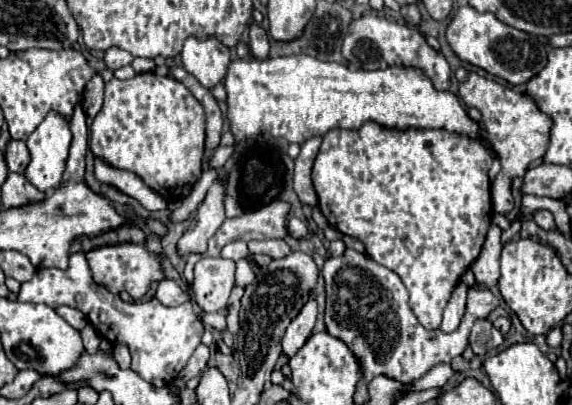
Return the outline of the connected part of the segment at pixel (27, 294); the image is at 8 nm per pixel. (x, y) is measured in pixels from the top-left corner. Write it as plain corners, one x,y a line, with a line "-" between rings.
72,253
68,269
36,269
30,281
22,283
20,301
44,303
52,309
68,305
80,309
86,319
102,333
108,341
126,343
132,353
132,369
150,385
168,385
188,363
194,349
200,345
204,325
198,325
198,317
192,303
186,301
178,307
164,307
156,297
142,303
122,301
118,295
110,293
104,285
98,285
92,277
84,253

